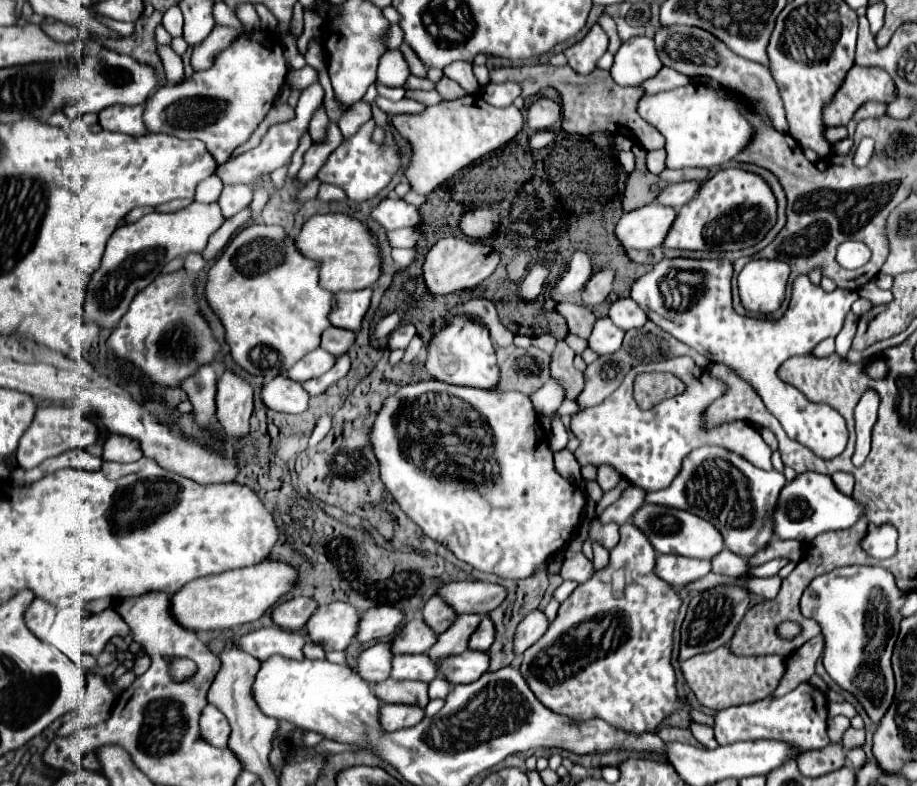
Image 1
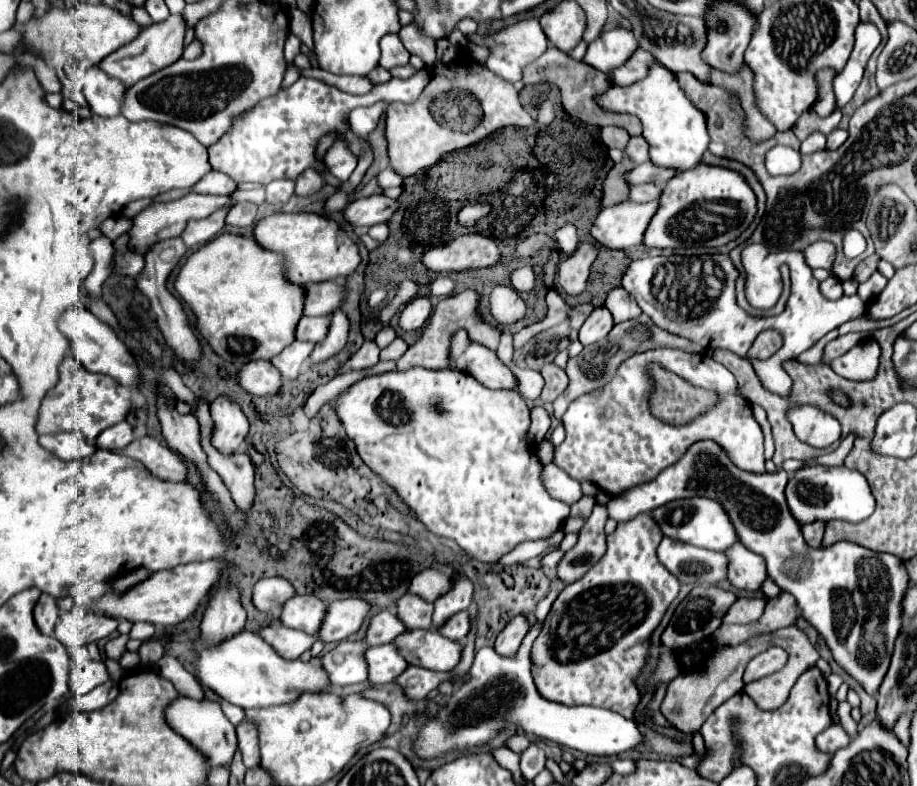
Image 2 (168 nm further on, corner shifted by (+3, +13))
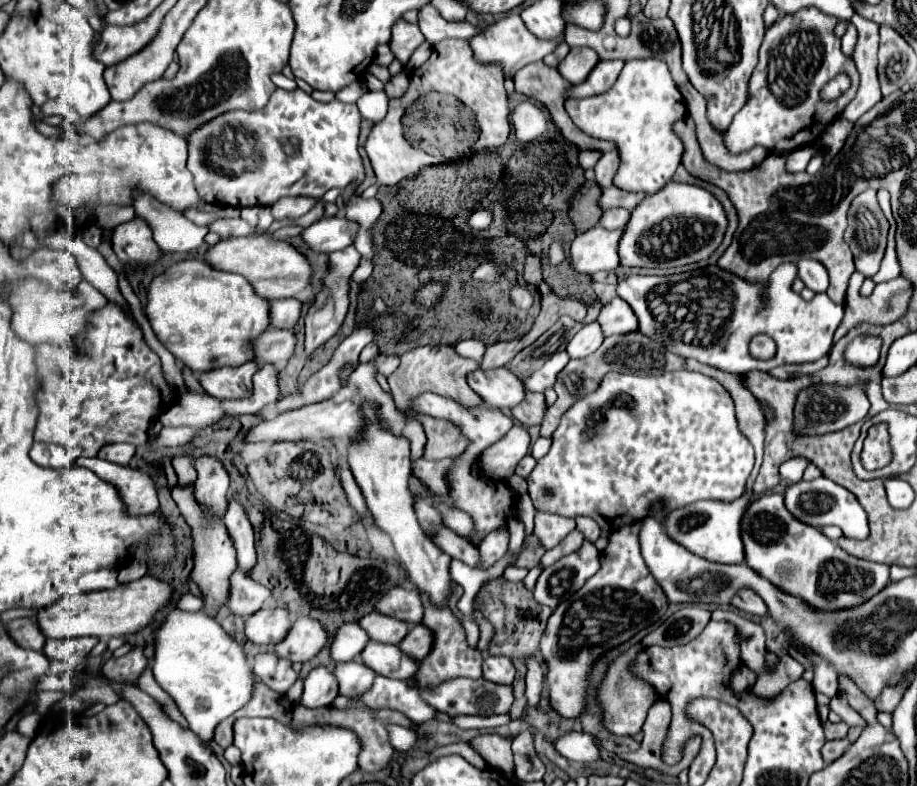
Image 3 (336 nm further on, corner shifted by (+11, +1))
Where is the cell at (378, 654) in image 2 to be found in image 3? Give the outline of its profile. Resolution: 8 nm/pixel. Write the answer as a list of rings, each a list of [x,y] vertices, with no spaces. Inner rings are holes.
[[[351,660],[351,662],[343,662],[343,664],[335,664],[333,676],[339,684],[339,694],[355,696],[359,692],[365,692],[373,684],[377,674],[373,670],[369,672],[369,668],[363,666],[361,662]]]

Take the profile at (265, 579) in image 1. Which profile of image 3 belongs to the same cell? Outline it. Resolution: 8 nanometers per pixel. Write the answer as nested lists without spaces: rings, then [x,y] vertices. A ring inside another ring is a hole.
[[[143,576],[135,582],[119,584],[115,590],[97,590],[97,592],[83,592],[71,594],[57,600],[49,608],[41,608],[35,614],[35,622],[43,636],[47,638],[77,638],[77,636],[97,636],[97,638],[111,638],[111,636],[127,636],[143,626],[151,624],[157,610],[169,602],[173,588],[157,580],[153,576]]]

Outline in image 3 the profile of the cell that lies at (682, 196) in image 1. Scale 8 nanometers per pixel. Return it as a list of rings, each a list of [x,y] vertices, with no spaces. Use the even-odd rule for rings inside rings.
[[[611,208],[611,210],[605,210],[599,224],[605,228],[605,230],[617,230],[617,228],[623,228],[629,220],[629,210],[625,208]]]

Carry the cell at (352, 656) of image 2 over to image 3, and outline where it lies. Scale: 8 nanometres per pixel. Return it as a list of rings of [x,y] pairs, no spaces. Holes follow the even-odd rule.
[[[325,666],[311,670],[311,674],[303,680],[303,684],[305,684],[305,688],[303,688],[303,696],[299,702],[305,708],[329,706],[337,696],[337,682],[335,682],[331,670],[327,670]]]

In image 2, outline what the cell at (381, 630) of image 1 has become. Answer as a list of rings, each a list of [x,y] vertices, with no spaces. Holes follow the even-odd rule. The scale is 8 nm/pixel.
[[[347,598],[331,602],[325,622],[319,630],[319,638],[323,642],[341,642],[355,634],[369,614],[371,604],[361,598]]]

